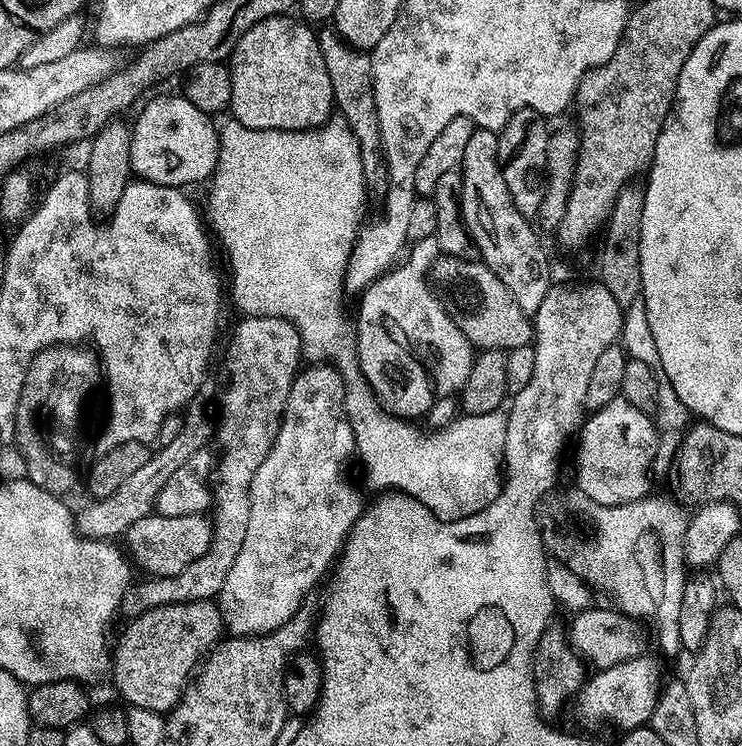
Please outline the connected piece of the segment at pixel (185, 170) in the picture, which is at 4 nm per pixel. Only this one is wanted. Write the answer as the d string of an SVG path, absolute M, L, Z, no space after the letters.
M183 94L151 97L156 104L156 177L155 184L165 184L171 188L183 189L184 184L207 181L216 171L216 163L222 151L222 136L212 125L213 117L198 110Z

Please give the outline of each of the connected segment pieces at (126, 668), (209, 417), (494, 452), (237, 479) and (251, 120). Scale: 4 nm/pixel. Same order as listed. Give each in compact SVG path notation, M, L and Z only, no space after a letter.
M191 600L190 602L178 602L168 606L158 606L149 612L129 619L120 636L120 641L115 641L110 652L110 680L116 683L120 696L125 700L125 705L141 708L142 710L154 710L161 714L167 714L175 708L180 700L180 695L190 683L192 671L200 660L200 655L215 642L221 639L222 621L220 609L212 600Z
M197 394L195 398L183 409L184 421L182 429L171 435L171 440L164 445L159 452L155 451L150 460L141 469L127 477L114 490L113 494L104 499L94 500L88 503L81 512L75 513L76 526L82 536L90 536L95 540L115 539L116 535L127 533L130 525L142 517L153 513L158 494L166 486L166 481L182 466L187 458L197 453L198 450L209 445L208 440L213 439L215 433L214 425L214 404L203 400L203 395Z
M352 358L349 360L350 360L350 362L348 364L348 368L346 367L346 391L344 393L344 406L348 413L348 421L350 422L350 426L354 430L354 438L356 439L356 455L358 457L359 463L361 465L364 463L364 468L366 471L368 471L369 482L372 483L374 487L380 488L380 489L376 489L376 490L395 490L398 492L405 492L405 494L407 494L407 496L412 496L415 498L415 500L420 500L421 502L423 502L424 505L426 505L428 507L428 509L431 510L431 512L437 516L437 518L439 518L440 520L447 520L447 521L460 520L460 519L462 519L463 516L473 516L473 514L475 514L475 512L480 512L486 506L490 506L490 502L494 502L494 498L498 495L498 493L500 493L500 490L502 487L502 479L500 480L500 467L502 467L503 465L505 467L505 464L506 464L505 452L507 450L507 426L508 426L507 415L505 415L505 413L500 410L491 412L490 414L478 414L477 416L469 416L467 414L464 414L464 415L461 415L459 418L455 419L452 424L447 425L444 428L435 429L434 434L430 434L430 435L434 435L434 436L423 436L423 434L420 433L419 430L416 429L414 425L412 425L415 423L409 422L407 419L401 418L399 416L393 416L392 413L389 412L387 408L385 408L381 405L380 401L376 399L376 393L372 391L372 387L368 385L368 383L366 382L366 378L363 376L363 374L360 373L360 361L355 358Z
M244 316L243 318L240 318L240 321L236 324L236 329L232 332L232 338L228 342L228 353L224 356L224 372L226 375L228 375L228 385L224 388L224 393L220 396L220 404L218 400L218 440L220 436L220 456L218 452L218 459L215 461L214 464L214 475L210 481L210 519L212 521L212 540L208 543L208 549L206 550L206 554L202 554L202 558L198 558L198 562L190 562L190 566L188 569L188 574L202 574L202 592L206 592L208 590L209 594L213 598L219 597L220 591L222 590L222 586L226 582L226 574L230 574L230 566L234 566L234 558L238 558L238 550L242 550L242 542L244 539L246 539L246 526L250 526L250 482L254 482L254 474L258 470L258 466L262 466L262 461L266 459L266 454L270 454L270 450L274 446L274 438L278 438L278 430L280 429L280 423L282 422L282 418L284 417L284 407L286 406L286 398L290 394L290 386L294 383L296 380L296 374L297 372L301 371L302 363L300 364L300 360L302 361L302 345L300 342L300 335L298 334L298 330L288 321L283 320L282 318L274 318L273 316Z
M285 14L282 16L271 16L262 22L258 22L254 26L250 26L250 30L246 30L246 34L240 36L238 46L234 46L228 64L228 72L232 75L232 103L230 105L231 115L240 124L245 124L251 128L258 130L290 130L291 132L305 132L308 128L318 128L321 124L325 124L334 112L334 90L330 82L330 70L326 70L326 58L320 49L320 36L312 33L307 23L303 19L297 18L295 15Z

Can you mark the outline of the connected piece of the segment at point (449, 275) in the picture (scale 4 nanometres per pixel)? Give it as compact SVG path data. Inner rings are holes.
M441 254L432 264L430 283L452 321L462 330L473 349L507 350L532 344L534 324L529 313L514 302L514 294L479 259L463 260Z

